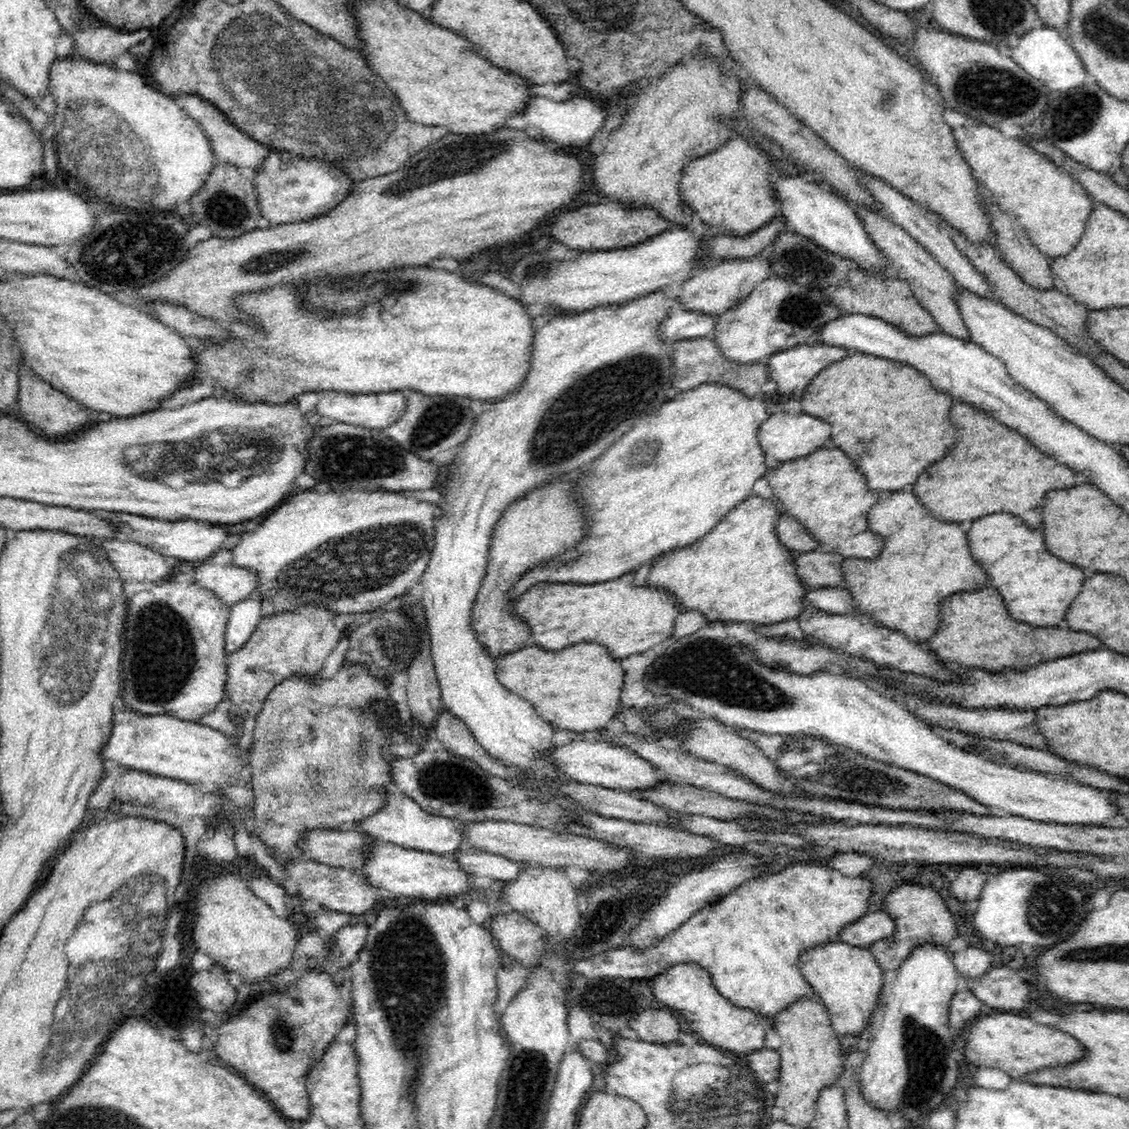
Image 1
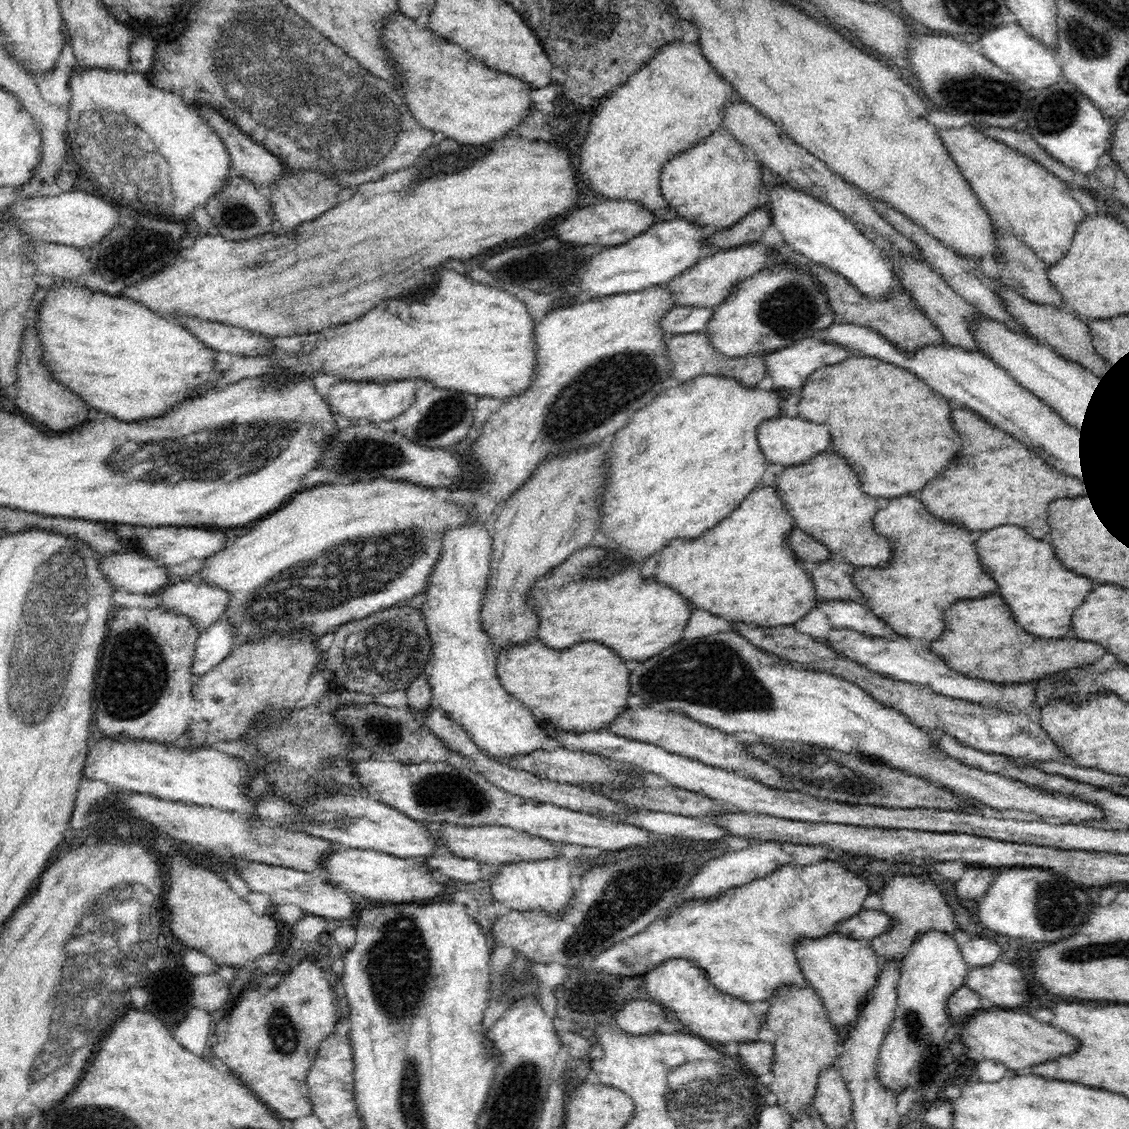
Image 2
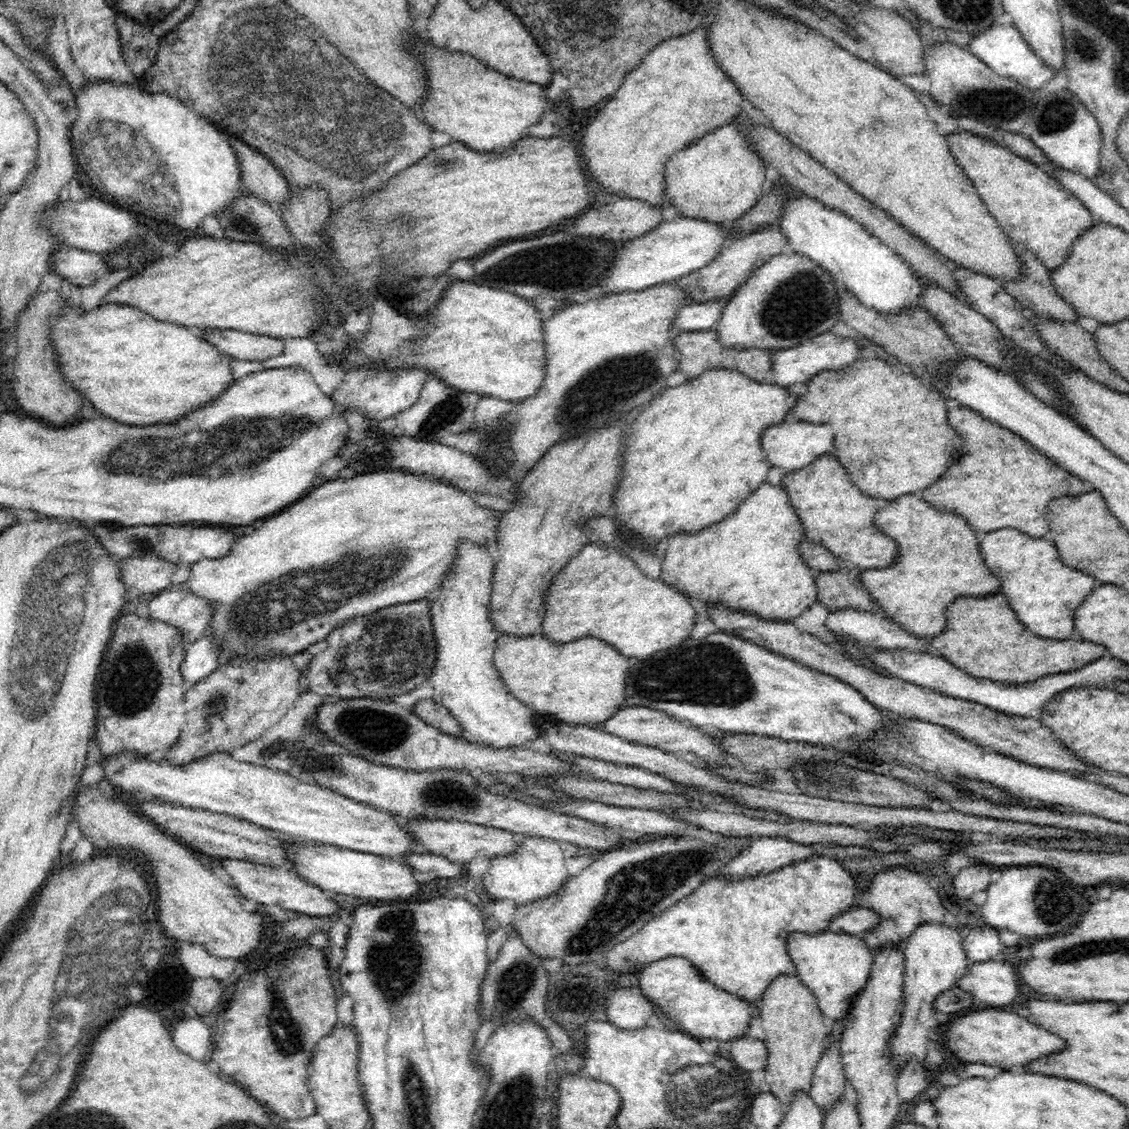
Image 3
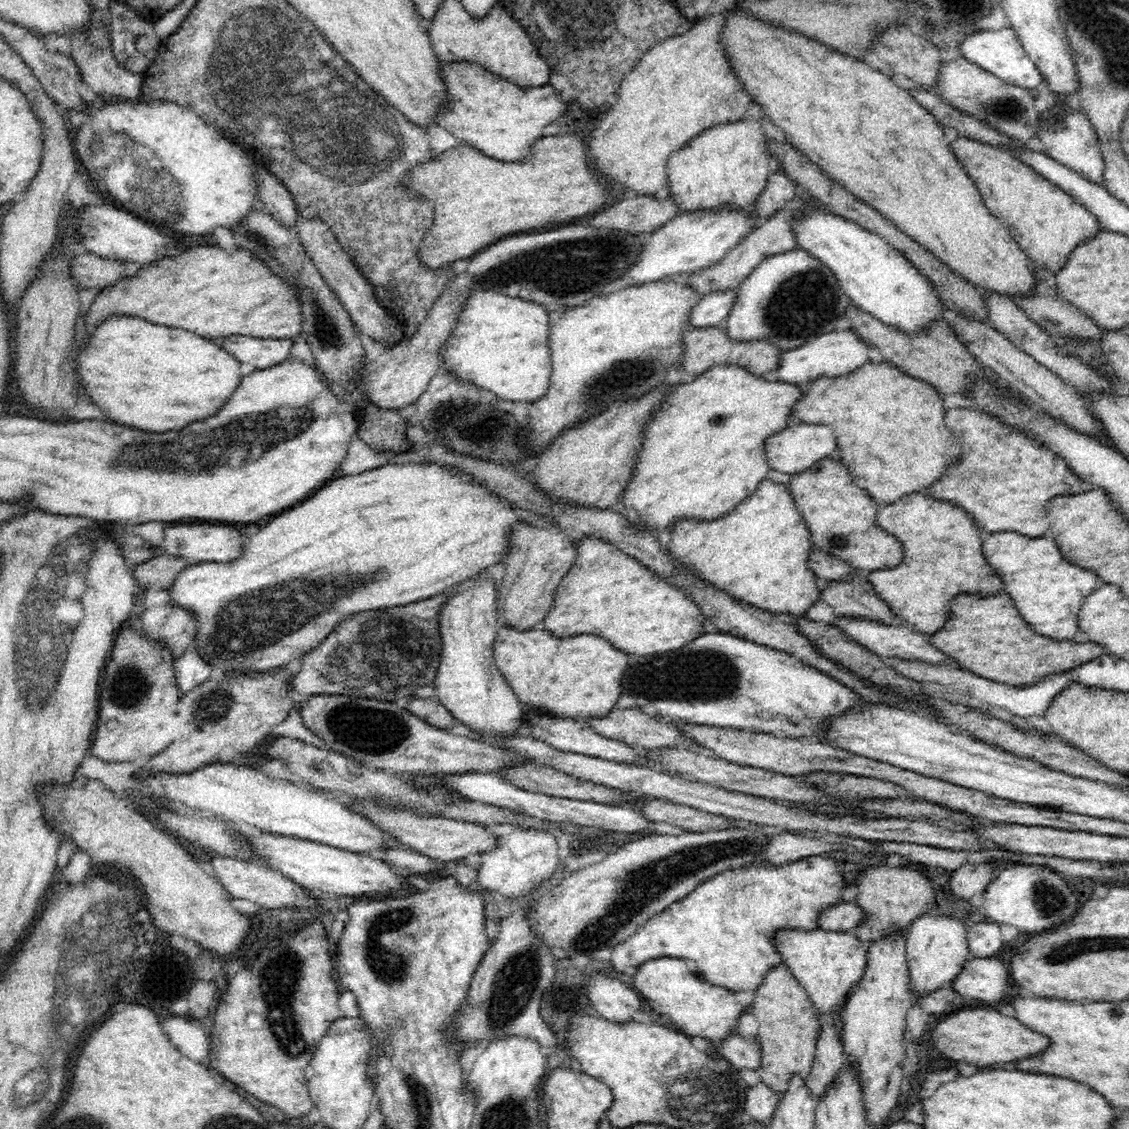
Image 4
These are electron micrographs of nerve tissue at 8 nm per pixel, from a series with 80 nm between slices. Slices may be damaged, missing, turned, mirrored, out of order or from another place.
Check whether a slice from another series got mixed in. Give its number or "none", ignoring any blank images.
none

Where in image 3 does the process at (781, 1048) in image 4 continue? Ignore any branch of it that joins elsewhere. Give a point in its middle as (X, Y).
(796, 1039)

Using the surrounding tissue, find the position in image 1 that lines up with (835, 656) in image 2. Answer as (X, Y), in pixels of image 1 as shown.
(831, 649)

